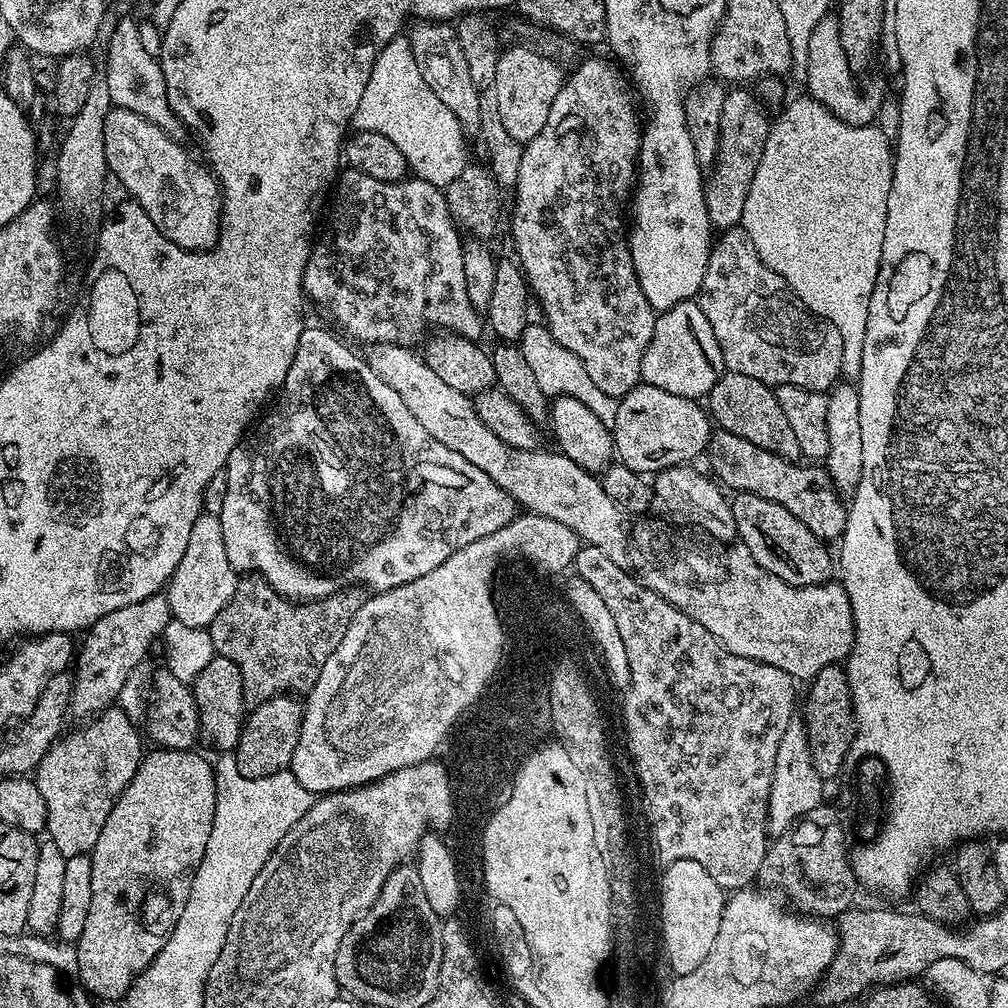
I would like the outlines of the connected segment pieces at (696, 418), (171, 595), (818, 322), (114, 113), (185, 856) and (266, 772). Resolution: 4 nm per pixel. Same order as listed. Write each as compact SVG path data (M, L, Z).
M641 382L627 394L619 397L617 404L620 405L616 408L616 417L610 420L614 456L631 472L655 474L664 468L687 465L689 462L695 461L692 459L699 452L701 455L707 449L708 442L712 439L714 424L709 413L697 401L687 400L678 394L670 394L670 390L658 390L658 386L650 386Z
M202 514L194 522L194 530L190 530L190 542L186 542L182 562L178 562L176 572L166 585L171 615L186 626L207 629L236 595L236 579L238 573L230 566L230 558L226 556L219 515Z
M737 226L721 231L718 239L713 243L712 253L706 262L706 278L702 278L702 286L698 293L698 303L702 314L706 314L706 322L710 322L710 330L714 330L714 338L718 338L718 346L722 350L722 358L724 359L724 366L727 371L746 374L750 378L758 378L763 384L769 386L789 384L790 386L802 386L806 390L814 390L815 392L822 393L827 393L841 379L842 334L838 334L838 330L834 330L834 326L830 321L824 320L820 316L815 316L792 293L788 283L778 274L774 274L774 270L770 270L770 266L766 266L766 262L762 262L758 250L754 250L754 242L750 242L750 238L744 233L743 227Z
M115 106L106 111L104 149L111 175L120 179L125 193L144 207L167 240L191 252L206 252L220 237L222 193L215 175L172 139L176 138L142 114Z
M161 747L160 752L152 752L143 757L138 766L138 770L132 779L131 786L123 793L115 807L112 808L107 824L102 828L102 834L98 836L98 842L91 850L92 857L92 881L94 882L94 895L90 897L90 915L86 917L86 926L82 930L79 940L74 945L76 951L76 972L80 975L80 980L84 983L84 988L97 1001L100 1000L120 1000L123 1001L132 983L137 976L142 975L146 969L154 962L154 958L166 946L168 936L174 930L186 902L190 898L190 886L196 876L198 866L202 862L202 854L206 854L206 842L210 842L210 830L214 826L214 814L216 813L216 774L213 761L207 760L204 756L199 756L199 751L189 750L183 752L177 748Z
M285 694L251 709L240 732L239 744L232 754L238 774L244 778L268 777L272 773L285 771L291 765L303 720L303 705L295 700L295 697Z

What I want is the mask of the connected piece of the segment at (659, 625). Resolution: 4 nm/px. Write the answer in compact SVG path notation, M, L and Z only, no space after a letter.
M582 546L574 561L575 575L595 588L600 588L602 584L603 595L610 598L608 609L610 614L614 614L614 626L618 626L622 646L626 646L626 658L632 679L623 693L625 696L624 706L622 705L622 732L626 737L626 749L631 757L639 791L642 793L642 811L646 817L646 832L650 837L651 847L655 854L657 852L664 859L665 865L673 864L679 860L698 862L698 866L702 866L702 870L706 870L706 874L710 874L710 878L714 878L714 882L718 882L718 886L722 889L739 890L749 887L759 877L760 867L764 864L764 855L767 854L770 847L768 795L774 774L774 756L778 754L778 742L782 742L782 734L786 734L786 730L794 722L792 711L796 708L797 685L792 676L786 674L786 670L782 670L778 666L770 666L763 660L751 656L737 656L735 651L729 649L727 652L723 648L725 645L716 640L705 626L699 625L693 618L687 617L686 614L676 609L674 605L668 604L663 597L649 592L637 584L634 575L612 570L609 571L610 574L605 578L603 584L600 581L600 562L602 564L602 555L598 549Z

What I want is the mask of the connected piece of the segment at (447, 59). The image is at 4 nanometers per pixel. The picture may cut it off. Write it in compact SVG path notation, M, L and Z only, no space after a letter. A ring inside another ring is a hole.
M421 21L415 23L408 41L411 46L411 53L414 54L414 62L418 62L418 70L422 78L438 94L442 106L458 118L460 127L465 133L479 133L479 110L477 87L474 86L473 79L470 78L469 67L466 56L459 44L458 33L453 25L446 22Z

